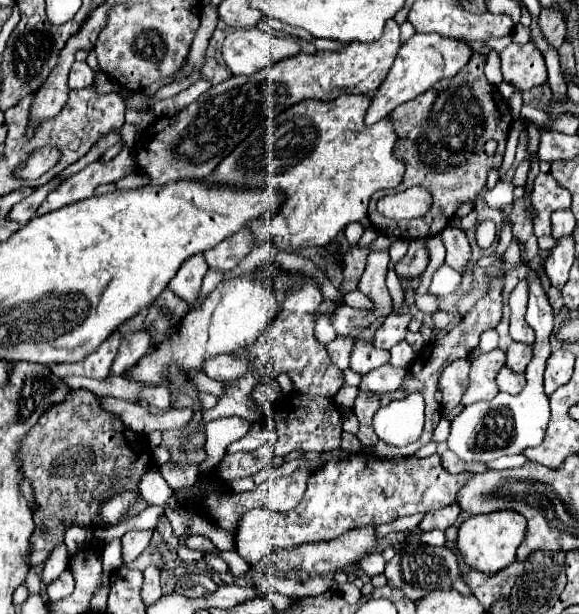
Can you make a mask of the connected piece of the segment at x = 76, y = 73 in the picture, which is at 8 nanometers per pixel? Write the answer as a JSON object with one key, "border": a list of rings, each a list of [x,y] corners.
{"border":[[[75,61],[69,73],[69,89],[83,89],[93,83],[93,71],[87,63]]]}

